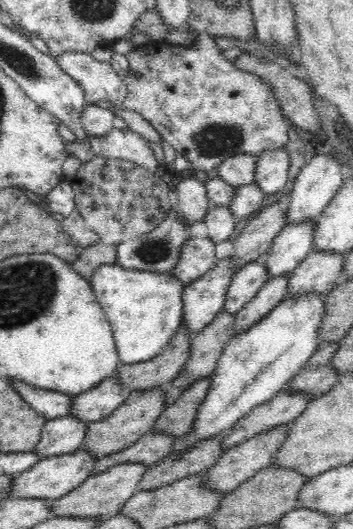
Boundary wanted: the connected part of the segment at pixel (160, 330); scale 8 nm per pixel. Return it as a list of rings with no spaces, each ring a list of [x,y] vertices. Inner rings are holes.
[[[114,263],[94,270],[90,284],[104,308],[123,364],[143,363],[158,356],[183,321],[185,286],[172,273],[134,271]]]

